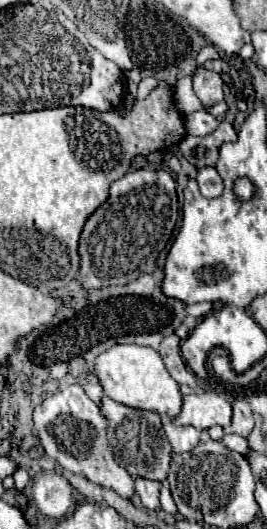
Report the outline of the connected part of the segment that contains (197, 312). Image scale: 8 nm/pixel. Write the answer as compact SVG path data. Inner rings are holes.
M195 303L195 305L187 305L185 311L187 311L187 321L185 321L185 323L197 321L197 319L205 317L205 315L211 311L211 303Z

